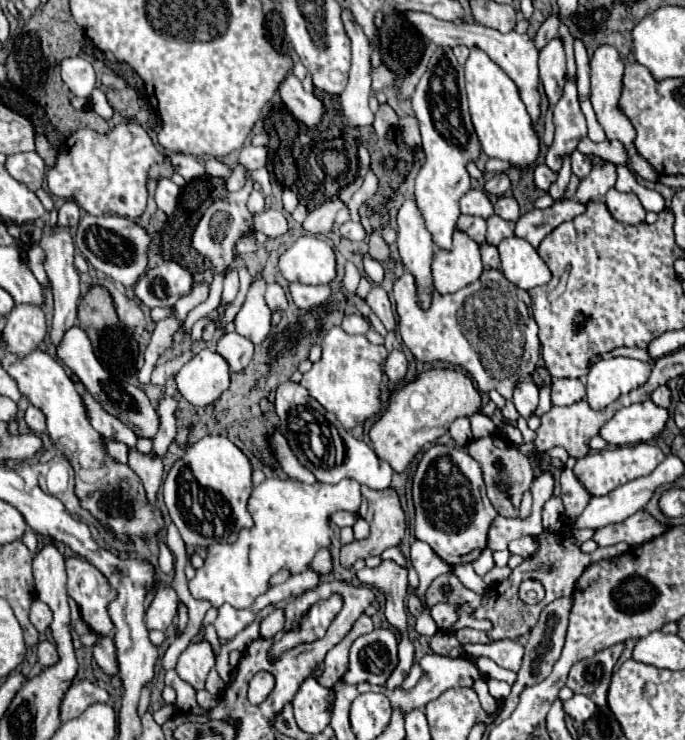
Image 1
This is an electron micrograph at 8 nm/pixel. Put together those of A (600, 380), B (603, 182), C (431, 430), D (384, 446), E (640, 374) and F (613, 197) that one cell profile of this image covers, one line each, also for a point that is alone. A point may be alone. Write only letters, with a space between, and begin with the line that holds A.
A E
B
C D
F

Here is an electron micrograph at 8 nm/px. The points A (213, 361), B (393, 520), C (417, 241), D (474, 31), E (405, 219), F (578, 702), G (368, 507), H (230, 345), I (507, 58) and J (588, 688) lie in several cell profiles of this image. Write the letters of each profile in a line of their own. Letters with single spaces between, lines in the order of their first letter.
A
B G
C E
D I
F
H
J

